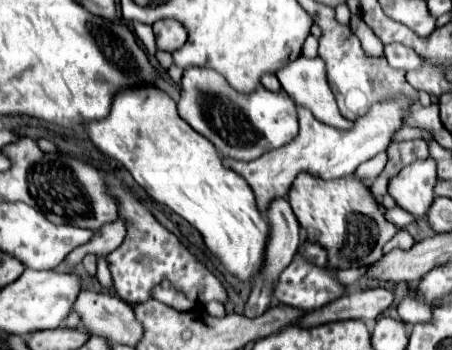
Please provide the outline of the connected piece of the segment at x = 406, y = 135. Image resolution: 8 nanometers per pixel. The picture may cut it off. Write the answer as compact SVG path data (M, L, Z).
M402 127L394 137L394 141L412 141L412 139L422 139L422 141L430 143L430 141L434 141L434 135L420 127Z

